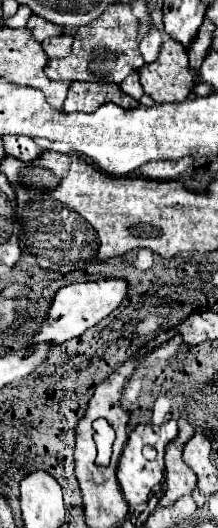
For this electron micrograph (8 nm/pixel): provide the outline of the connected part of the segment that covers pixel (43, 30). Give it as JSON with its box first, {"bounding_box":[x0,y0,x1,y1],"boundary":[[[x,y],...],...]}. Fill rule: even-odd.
{"bounding_box":[26,16,62,42],"boundary":[[[30,16],[26,28],[34,34],[34,38],[38,42],[44,42],[46,38],[52,38],[52,36],[60,36],[62,34],[62,28],[60,26],[54,26],[54,24],[50,24],[50,22],[46,22],[44,18],[38,18],[38,16]]]}

